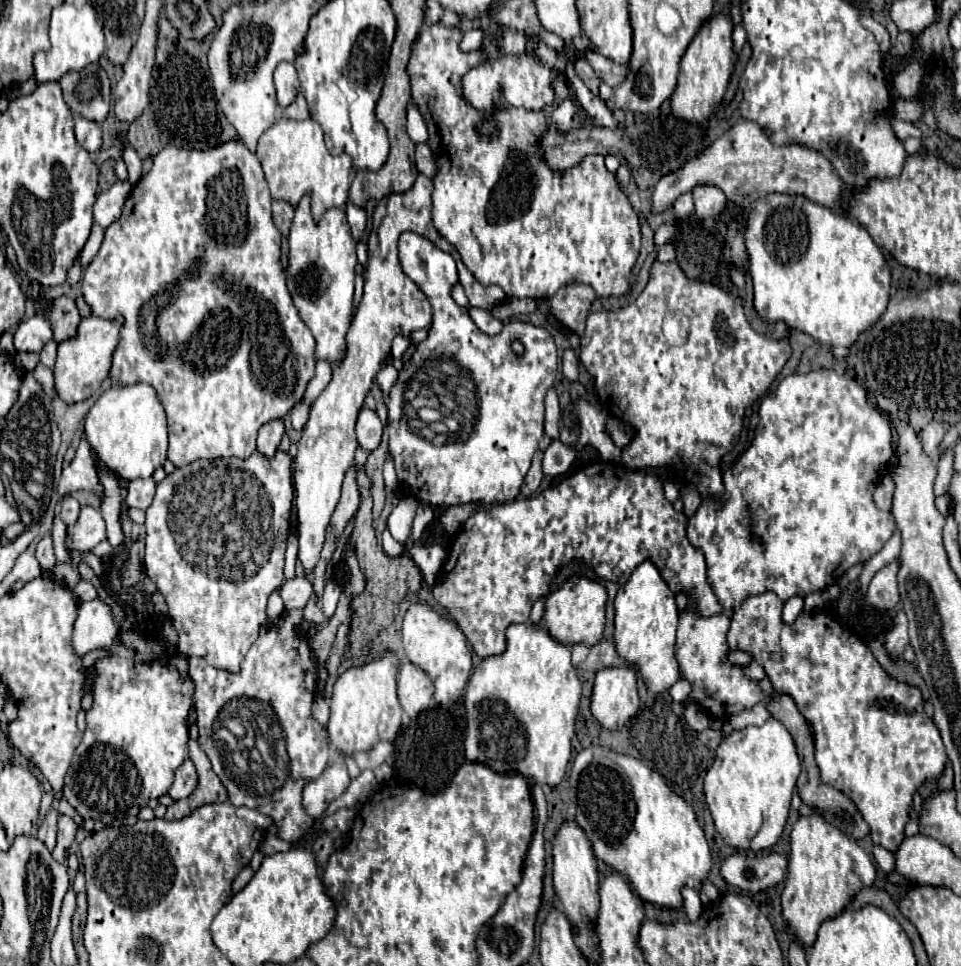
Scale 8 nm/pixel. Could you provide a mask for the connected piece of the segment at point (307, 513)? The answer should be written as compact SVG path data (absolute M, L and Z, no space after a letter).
M424 174L418 176L416 184L404 194L390 194L386 198L388 214L378 228L380 248L376 256L370 256L368 274L364 280L364 296L352 320L352 326L346 334L346 354L334 366L332 380L312 404L308 424L298 442L298 454L294 458L294 496L296 496L296 514L298 514L298 560L302 564L304 578L310 578L316 562L320 560L320 550L324 546L326 528L330 516L340 498L340 486L346 470L354 464L356 452L356 434L354 424L358 412L364 404L364 398L382 368L382 360L390 354L390 344L394 336L408 336L412 330L428 328L432 322L432 302L428 296L410 280L398 260L398 236L406 230L426 236L440 250L452 254L458 266L460 284L466 290L472 308L492 310L498 302L504 300L504 292L498 286L482 286L462 264L460 254L452 244L448 244L432 224L432 192L434 184Z

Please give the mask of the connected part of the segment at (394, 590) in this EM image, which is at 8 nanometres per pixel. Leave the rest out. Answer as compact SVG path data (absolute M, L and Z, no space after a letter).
M356 466L356 484L358 484L358 490L360 490L360 506L358 506L356 516L354 516L356 522L354 522L354 530L352 530L352 536L350 536L350 544L354 548L356 558L358 558L358 566L360 566L362 574L366 576L366 588L364 588L364 592L352 596L352 600L350 600L350 612L352 612L350 644L348 644L348 650L344 652L344 660L350 660L350 658L356 658L356 656L364 654L372 636L378 634L380 628L384 628L392 622L404 594L408 590L416 592L420 588L420 582L422 582L422 576L420 576L420 572L418 572L418 568L416 568L416 564L412 562L410 556L402 554L400 558L388 558L382 550L378 550L376 534L374 534L374 528L372 528L370 480L366 478L362 466Z

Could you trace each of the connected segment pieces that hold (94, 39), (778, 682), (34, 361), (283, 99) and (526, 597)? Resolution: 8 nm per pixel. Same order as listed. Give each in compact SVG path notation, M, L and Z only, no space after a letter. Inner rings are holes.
M62 4L52 10L50 20L50 48L34 56L34 78L38 84L60 80L66 72L80 72L88 64L96 64L106 52L104 30L96 20L96 12L90 4L76 8L74 4Z
M764 592L764 594L758 594L758 596L746 598L746 602L738 608L738 612L732 618L732 624L730 624L730 630L728 630L728 646L730 646L730 650L748 650L754 656L756 662L762 662L762 666L766 666L766 674L772 680L772 686L778 692L790 694L794 698L798 710L804 714L804 718L808 720L808 724L814 730L816 762L820 766L820 774L822 774L824 782L830 784L830 786L834 786L834 788L838 788L846 796L850 794L852 802L856 804L856 808L862 812L864 820L870 826L870 836L872 836L872 842L874 844L880 844L886 850L896 852L900 848L902 840L904 840L904 826L908 822L908 808L910 808L910 802L912 802L912 794L918 790L918 786L926 778L936 778L944 770L944 744L942 744L942 738L940 738L938 728L934 726L934 722L924 712L922 694L920 694L918 688L912 688L908 684L902 684L902 682L896 682L896 680L888 678L888 674L882 670L882 666L878 664L878 660L870 652L870 648L862 640L858 640L836 616L830 616L830 614L824 614L824 612L818 612L818 614L812 614L812 616L802 616L800 614L792 626L786 626L786 624L782 624L780 614L782 614L782 600L774 592Z
M18 353L17 362L26 372L31 372L39 363L39 355L35 353Z
M282 62L276 72L274 72L274 86L276 86L276 96L278 96L278 106L280 110L286 110L296 94L298 94L298 76L296 70L290 62Z
M606 462L592 464L534 498L522 498L522 504L518 498L514 502L496 504L490 510L478 510L476 514L472 514L464 522L444 564L444 576L440 576L432 592L436 602L444 610L450 610L450 616L466 634L472 650L480 658L488 658L494 654L502 654L502 650L506 648L506 626L512 622L530 620L534 600L548 594L548 586L552 582L550 578L554 578L556 570L572 558L584 560L594 568L598 576L616 584L626 584L634 566L650 558L672 592L684 590L692 594L702 616L712 616L722 610L706 582L706 564L702 552L694 550L694 546L686 538L686 516L682 512L676 512L672 502L666 500L662 482L656 476Z

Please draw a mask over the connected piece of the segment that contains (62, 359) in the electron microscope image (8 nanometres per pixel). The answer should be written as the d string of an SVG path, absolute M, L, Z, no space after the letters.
M88 316L80 322L78 326L78 336L74 342L62 342L58 344L58 358L56 358L56 370L54 370L54 378L56 378L56 390L58 396L68 402L80 402L86 400L88 396L92 396L92 392L96 392L102 384L102 380L110 374L110 366L112 366L112 356L114 350L120 342L120 328L122 328L122 318L114 318L114 320L104 320L98 316Z

